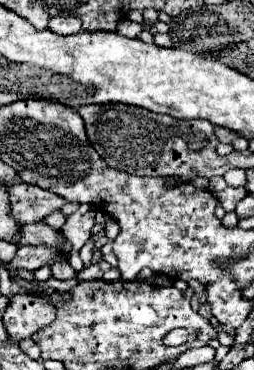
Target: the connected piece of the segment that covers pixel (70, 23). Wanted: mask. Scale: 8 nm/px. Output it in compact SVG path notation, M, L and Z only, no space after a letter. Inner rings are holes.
M54 16L50 18L50 30L60 34L60 36L68 36L68 34L76 34L80 32L80 22L78 18L62 18L62 16Z

